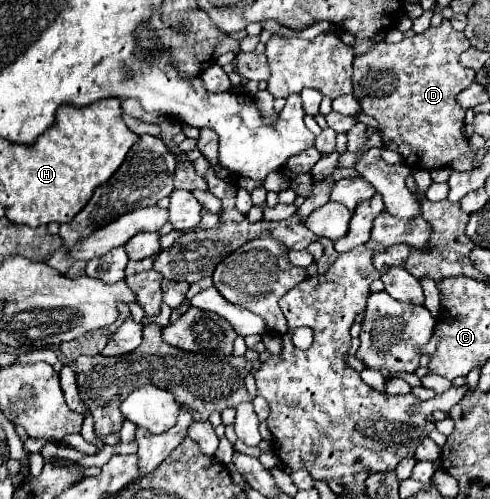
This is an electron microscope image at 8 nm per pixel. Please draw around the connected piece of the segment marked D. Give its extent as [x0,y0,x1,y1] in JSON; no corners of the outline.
[354,19,474,171]

